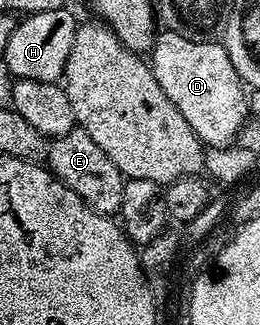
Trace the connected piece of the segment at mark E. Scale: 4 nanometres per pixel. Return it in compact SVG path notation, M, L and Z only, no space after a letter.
M80 127L72 129L67 135L54 137L49 142L49 159L47 168L54 177L58 177L64 185L71 187L75 195L79 195L97 213L117 215L121 212L123 203L123 187L126 177L121 174L119 167L103 155L102 149Z

